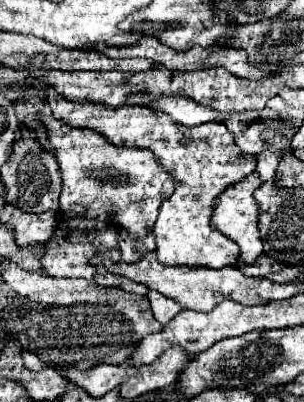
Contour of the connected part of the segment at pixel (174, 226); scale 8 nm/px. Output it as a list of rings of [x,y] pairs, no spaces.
[[[50,87],[46,89],[46,103],[52,107],[52,115],[64,123],[68,123],[70,127],[78,127],[78,129],[92,129],[100,135],[104,135],[108,139],[108,143],[118,145],[118,147],[128,147],[128,149],[150,149],[156,157],[156,161],[160,163],[160,167],[172,175],[174,183],[174,193],[170,199],[166,199],[160,207],[160,215],[156,219],[154,225],[154,235],[156,235],[156,253],[160,263],[164,265],[188,265],[188,267],[226,267],[226,265],[236,265],[238,255],[240,255],[240,247],[236,243],[232,243],[230,239],[226,239],[220,231],[210,227],[210,215],[212,215],[212,207],[214,207],[214,199],[232,183],[244,179],[246,175],[250,175],[256,167],[256,159],[252,155],[244,155],[234,139],[232,133],[226,129],[224,123],[204,123],[198,127],[184,127],[176,121],[172,121],[168,115],[160,113],[160,111],[152,111],[148,107],[140,107],[140,105],[126,105],[120,109],[110,109],[98,103],[72,103],[64,97],[60,97],[56,91],[52,91]]]

